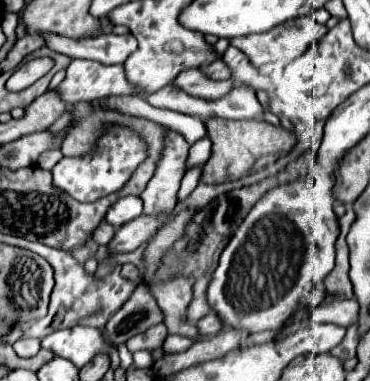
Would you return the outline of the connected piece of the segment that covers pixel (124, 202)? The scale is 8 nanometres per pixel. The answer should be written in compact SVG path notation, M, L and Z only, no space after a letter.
M121 197L115 205L109 207L105 221L113 227L121 227L127 221L139 217L143 213L143 201L141 197Z

